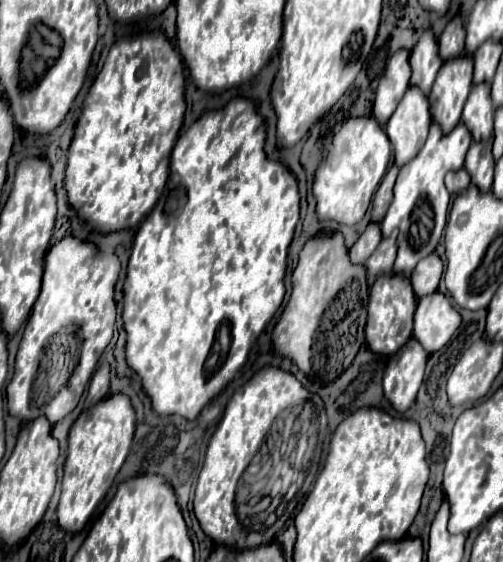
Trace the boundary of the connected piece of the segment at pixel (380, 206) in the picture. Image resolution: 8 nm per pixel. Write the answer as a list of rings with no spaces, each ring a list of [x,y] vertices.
[[[393,165],[393,167],[387,171],[387,175],[383,177],[383,181],[381,181],[381,185],[379,185],[379,189],[377,189],[375,197],[373,197],[371,219],[373,219],[375,223],[381,223],[381,221],[383,221],[383,217],[385,217],[389,205],[391,205],[391,199],[393,199],[393,185],[395,185],[397,173],[399,173],[399,169],[397,169],[397,165]]]

